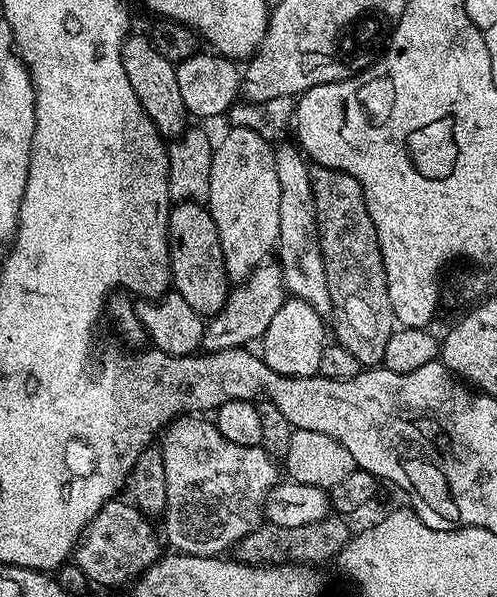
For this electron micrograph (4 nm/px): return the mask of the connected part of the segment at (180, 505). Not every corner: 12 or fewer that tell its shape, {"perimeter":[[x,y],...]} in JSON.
{"perimeter":[[215,421],[163,431],[166,542],[227,555],[265,521],[278,462]]}

